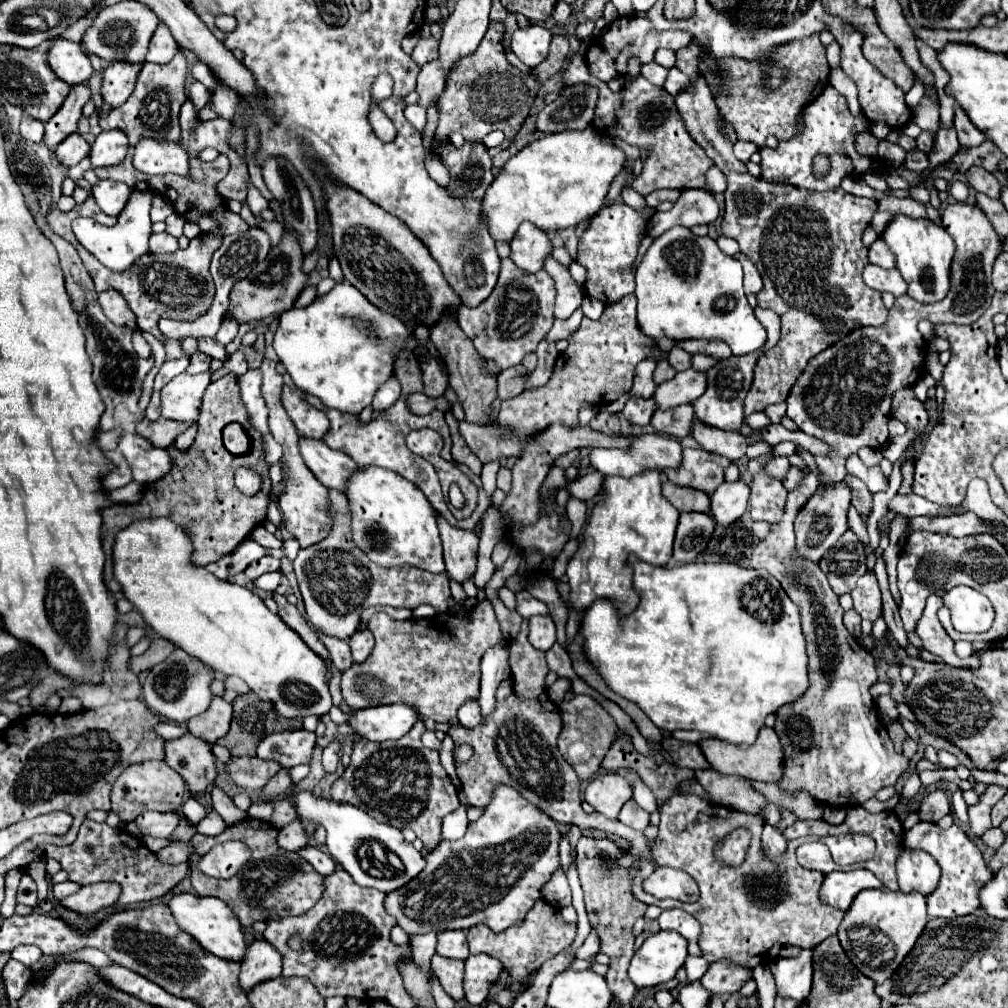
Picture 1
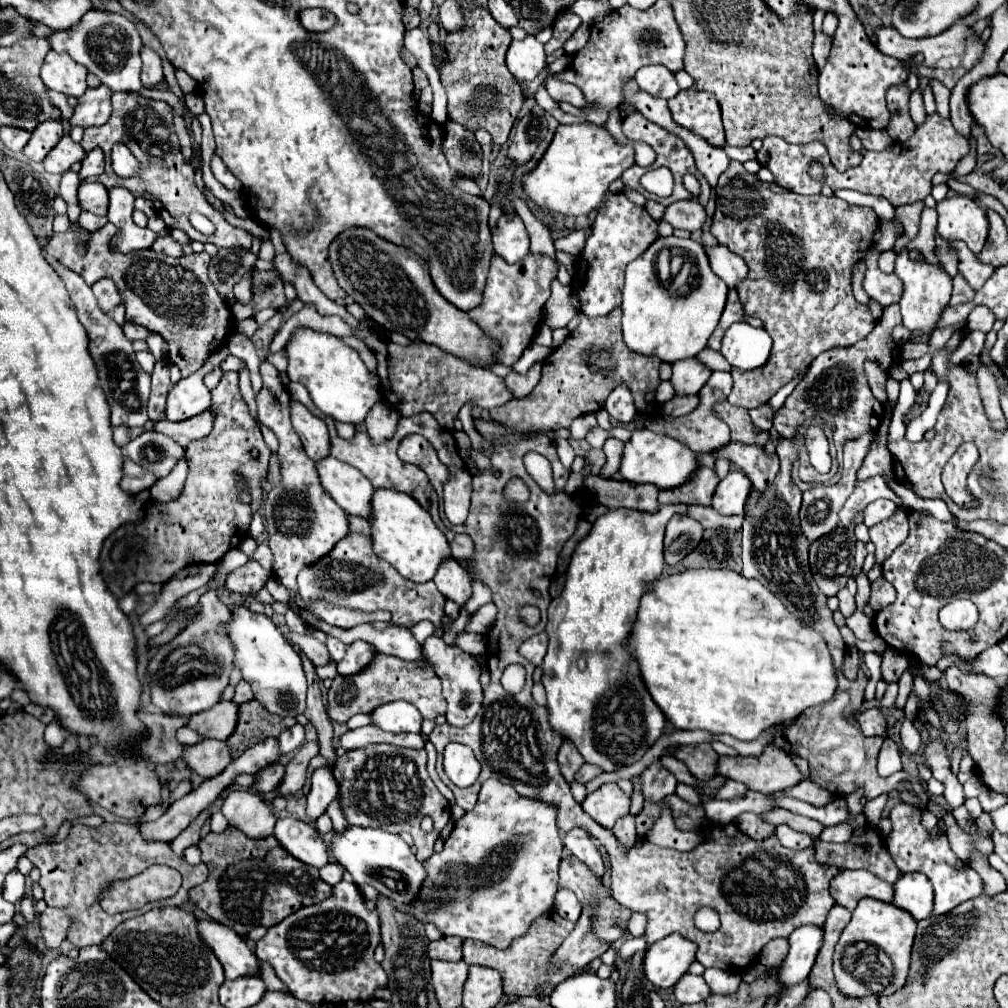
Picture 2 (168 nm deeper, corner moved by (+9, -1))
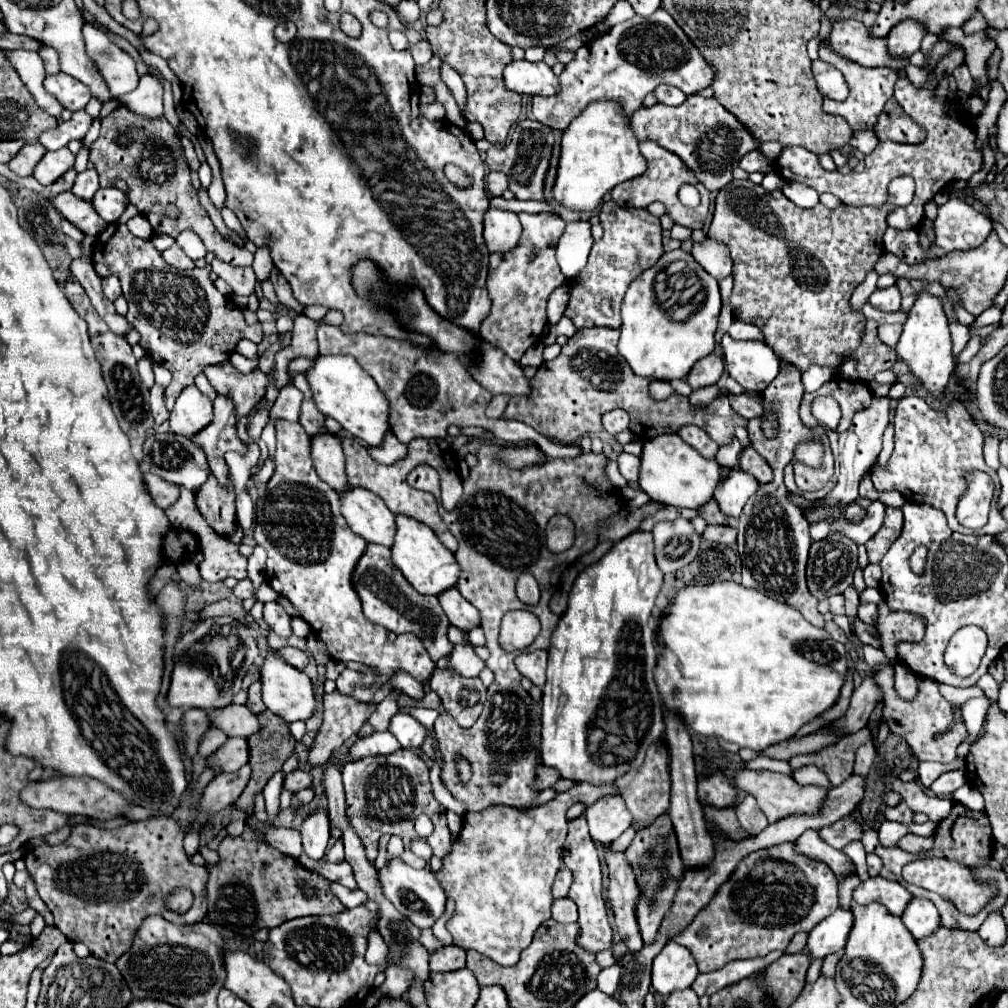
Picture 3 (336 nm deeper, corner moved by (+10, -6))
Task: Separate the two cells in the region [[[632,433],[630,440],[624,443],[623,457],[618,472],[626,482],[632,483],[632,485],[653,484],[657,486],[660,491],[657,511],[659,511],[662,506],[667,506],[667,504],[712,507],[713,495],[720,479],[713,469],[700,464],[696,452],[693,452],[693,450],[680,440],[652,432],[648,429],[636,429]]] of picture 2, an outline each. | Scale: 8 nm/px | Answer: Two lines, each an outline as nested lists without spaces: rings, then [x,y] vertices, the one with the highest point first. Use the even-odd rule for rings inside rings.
[[[636,429],[632,433],[630,440],[624,443],[623,457],[618,471],[626,482],[632,485],[653,484],[659,491],[671,490],[687,483],[700,468],[697,453],[680,440],[648,429]]]
[[[700,465],[695,475],[692,475],[692,478],[688,479],[683,486],[660,491],[657,511],[667,504],[712,507],[713,495],[719,482],[720,479],[713,469]]]

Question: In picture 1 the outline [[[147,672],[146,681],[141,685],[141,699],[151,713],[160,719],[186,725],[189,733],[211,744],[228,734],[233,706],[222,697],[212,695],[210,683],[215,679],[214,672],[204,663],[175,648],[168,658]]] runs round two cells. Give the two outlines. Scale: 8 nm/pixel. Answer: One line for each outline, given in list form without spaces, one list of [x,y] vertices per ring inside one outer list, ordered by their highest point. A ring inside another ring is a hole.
[[[175,648],[168,658],[147,672],[146,681],[141,685],[141,699],[160,719],[186,725],[191,717],[201,715],[210,706],[213,699],[210,683],[215,679],[214,672],[182,649]]]
[[[213,696],[208,709],[201,715],[191,717],[187,721],[188,732],[195,737],[214,743],[228,734],[233,714],[233,706],[222,697]]]

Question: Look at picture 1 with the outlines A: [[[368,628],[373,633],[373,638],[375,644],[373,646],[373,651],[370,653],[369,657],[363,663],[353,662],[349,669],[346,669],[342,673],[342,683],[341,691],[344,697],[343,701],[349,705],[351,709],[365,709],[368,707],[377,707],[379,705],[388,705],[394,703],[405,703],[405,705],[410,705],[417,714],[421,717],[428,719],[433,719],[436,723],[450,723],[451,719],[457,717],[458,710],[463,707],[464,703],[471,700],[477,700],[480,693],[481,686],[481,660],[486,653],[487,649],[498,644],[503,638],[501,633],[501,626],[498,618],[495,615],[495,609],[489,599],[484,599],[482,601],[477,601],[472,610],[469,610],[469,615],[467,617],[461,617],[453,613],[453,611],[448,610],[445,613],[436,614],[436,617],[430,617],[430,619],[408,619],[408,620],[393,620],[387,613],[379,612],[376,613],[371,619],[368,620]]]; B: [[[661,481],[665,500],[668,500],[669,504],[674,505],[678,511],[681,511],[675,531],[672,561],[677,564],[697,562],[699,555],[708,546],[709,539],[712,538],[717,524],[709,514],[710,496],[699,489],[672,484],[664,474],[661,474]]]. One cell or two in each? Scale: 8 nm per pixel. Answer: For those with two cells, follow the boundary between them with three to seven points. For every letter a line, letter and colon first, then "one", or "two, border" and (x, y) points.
A: one
B: two, border (681, 512), (703, 511), (708, 514)

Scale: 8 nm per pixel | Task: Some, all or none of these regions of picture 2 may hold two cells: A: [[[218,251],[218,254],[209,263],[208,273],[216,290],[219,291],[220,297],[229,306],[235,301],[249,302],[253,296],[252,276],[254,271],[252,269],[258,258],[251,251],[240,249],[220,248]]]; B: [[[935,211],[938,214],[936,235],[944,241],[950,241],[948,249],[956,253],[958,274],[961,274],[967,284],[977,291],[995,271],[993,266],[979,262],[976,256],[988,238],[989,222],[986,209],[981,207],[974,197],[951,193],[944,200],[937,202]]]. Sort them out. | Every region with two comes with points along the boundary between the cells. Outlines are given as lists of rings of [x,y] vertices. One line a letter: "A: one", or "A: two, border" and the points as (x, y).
A: two, border (251, 269), (232, 288), (232, 294), (236, 300)
B: two, border (950, 241), (955, 239), (961, 240), (976, 254)

